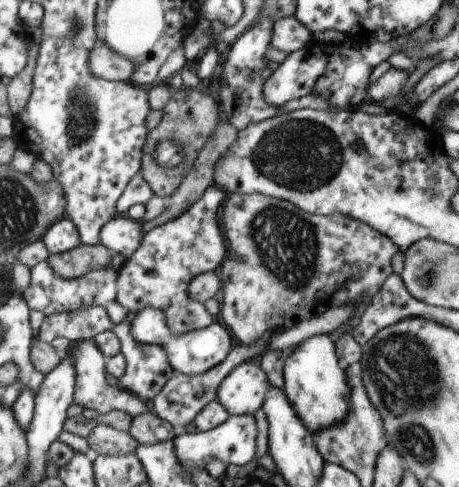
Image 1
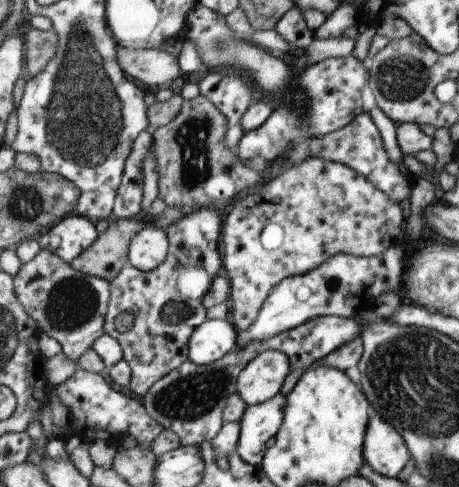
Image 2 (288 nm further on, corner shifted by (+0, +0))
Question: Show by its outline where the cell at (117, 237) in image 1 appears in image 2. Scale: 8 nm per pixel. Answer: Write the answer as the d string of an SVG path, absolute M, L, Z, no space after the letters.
M147 224L131 238L131 244L127 248L129 266L141 272L151 272L165 260L167 248L169 248L169 242L167 242L165 230L159 230L153 224Z

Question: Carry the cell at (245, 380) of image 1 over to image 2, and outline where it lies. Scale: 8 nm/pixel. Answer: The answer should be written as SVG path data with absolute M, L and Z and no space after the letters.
M261 352L255 356L233 382L233 392L245 400L247 406L257 406L281 392L289 374L289 360L283 352Z

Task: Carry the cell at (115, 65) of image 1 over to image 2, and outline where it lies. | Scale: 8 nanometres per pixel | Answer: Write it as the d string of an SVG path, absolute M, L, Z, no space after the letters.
M115 46L115 56L125 76L141 82L145 90L149 86L153 90L165 88L181 74L179 58L163 52L161 48L159 50L127 50L127 48Z

